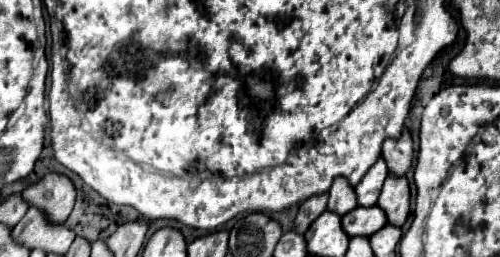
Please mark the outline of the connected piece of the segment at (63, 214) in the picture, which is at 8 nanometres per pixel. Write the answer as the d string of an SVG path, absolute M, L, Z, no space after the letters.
M49 173L23 191L29 205L43 209L53 223L63 223L75 207L75 183L61 173Z

